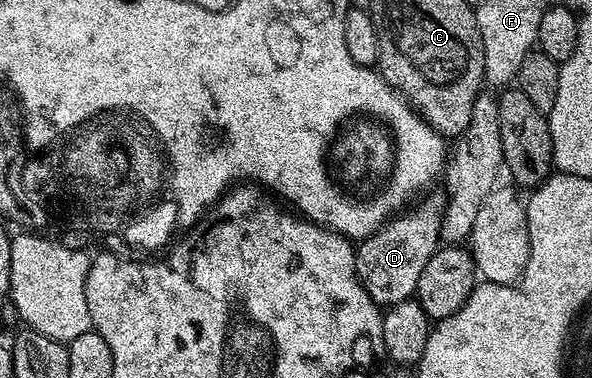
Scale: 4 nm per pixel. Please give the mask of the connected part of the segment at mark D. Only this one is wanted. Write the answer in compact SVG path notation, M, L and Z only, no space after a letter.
M426 202L415 210L409 210L390 218L386 225L369 238L361 239L356 246L358 278L362 281L362 287L369 292L370 299L382 308L415 297L420 272L424 271L429 258L440 249L443 211L439 204Z

